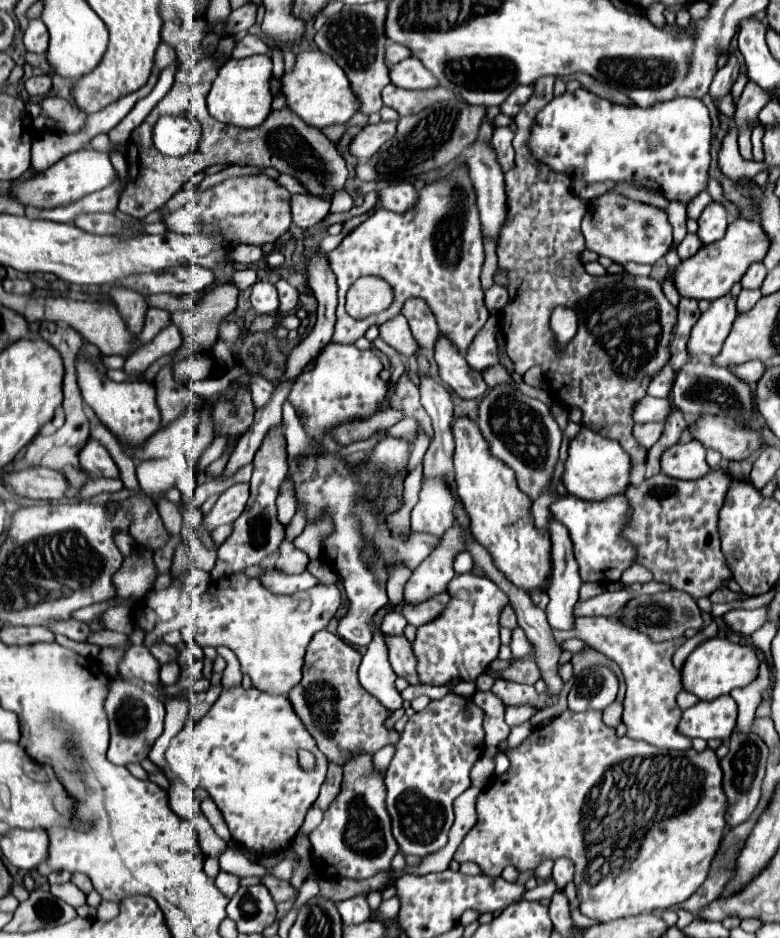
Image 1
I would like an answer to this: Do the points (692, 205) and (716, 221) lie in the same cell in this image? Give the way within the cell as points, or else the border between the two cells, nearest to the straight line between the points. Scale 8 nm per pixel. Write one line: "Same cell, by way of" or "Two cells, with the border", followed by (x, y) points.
Two cells, with the border (697, 220), (700, 218), (700, 215), (704, 212), (704, 209), (711, 202), (713, 202)

